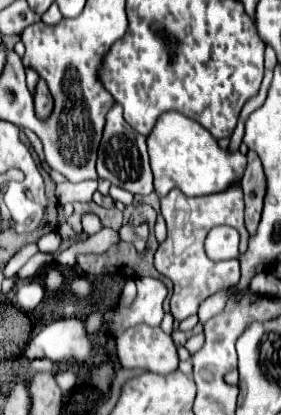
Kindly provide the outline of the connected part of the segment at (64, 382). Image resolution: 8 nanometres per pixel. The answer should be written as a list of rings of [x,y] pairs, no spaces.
[[[72,370],[60,372],[60,374],[56,374],[56,382],[58,382],[58,386],[62,388],[62,392],[68,394],[68,392],[76,386],[76,374],[74,374]]]

